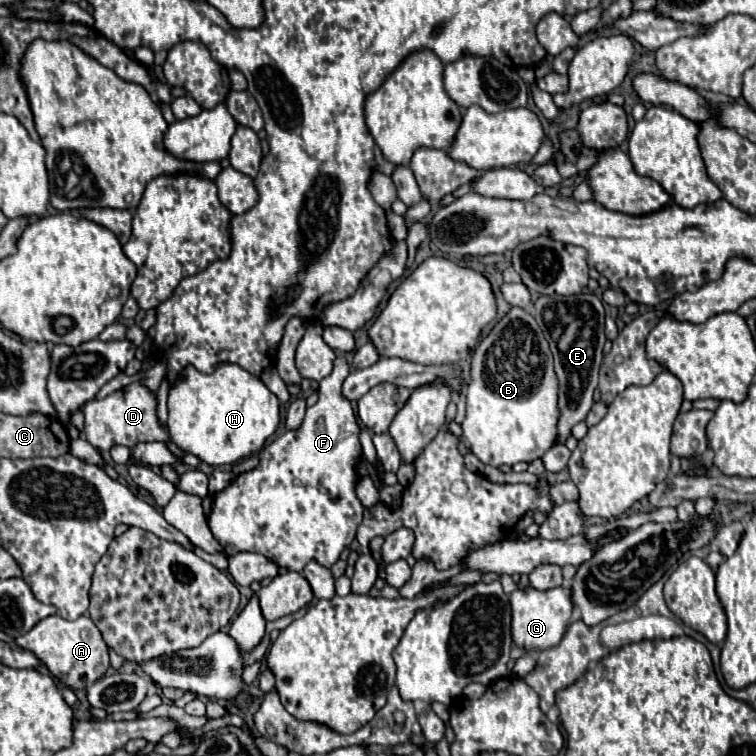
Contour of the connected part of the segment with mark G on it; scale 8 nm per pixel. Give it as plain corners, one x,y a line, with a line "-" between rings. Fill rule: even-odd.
531,586
525,590
515,590
511,594
511,636
513,644
523,648
525,652
541,652
547,648
557,646
561,642
567,620
571,616
573,604
569,602
571,592
567,588
553,588
553,590
533,590

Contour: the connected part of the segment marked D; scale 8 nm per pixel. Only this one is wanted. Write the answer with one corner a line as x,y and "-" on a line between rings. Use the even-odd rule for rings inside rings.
125,386
121,392
113,392
107,398
87,402
85,434
87,434
87,440
101,452
109,450
115,444
123,444
131,448
137,442
167,440
167,428
163,428
155,416
155,396
145,386

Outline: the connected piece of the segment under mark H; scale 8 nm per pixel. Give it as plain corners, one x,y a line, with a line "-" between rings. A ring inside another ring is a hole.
223,364
213,374
185,368
185,380
169,390
169,434
173,442
211,466
229,466
259,452
279,426
279,400
261,378
235,364

